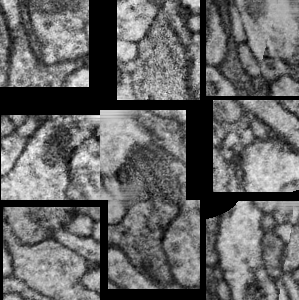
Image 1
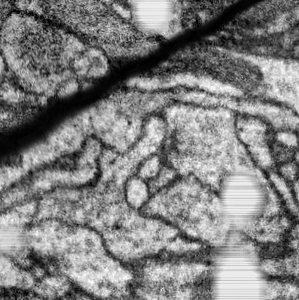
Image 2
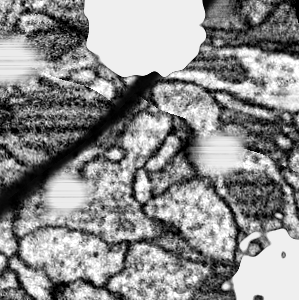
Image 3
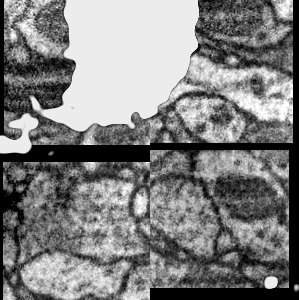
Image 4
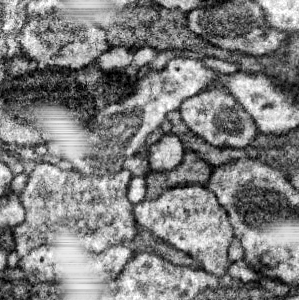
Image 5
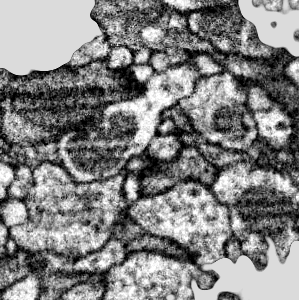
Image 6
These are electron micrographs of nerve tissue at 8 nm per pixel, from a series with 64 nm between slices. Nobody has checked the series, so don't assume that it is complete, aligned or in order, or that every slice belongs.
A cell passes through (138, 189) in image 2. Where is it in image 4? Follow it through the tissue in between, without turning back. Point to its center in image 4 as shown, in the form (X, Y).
(140, 207)

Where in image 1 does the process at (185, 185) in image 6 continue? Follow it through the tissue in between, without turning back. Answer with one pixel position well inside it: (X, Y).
(95, 170)

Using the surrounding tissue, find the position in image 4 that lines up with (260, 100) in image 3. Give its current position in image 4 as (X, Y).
(279, 116)

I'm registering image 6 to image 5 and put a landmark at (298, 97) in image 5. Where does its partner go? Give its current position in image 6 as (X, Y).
(298, 97)

